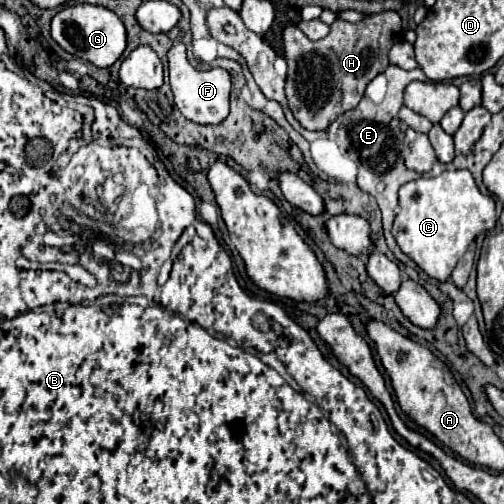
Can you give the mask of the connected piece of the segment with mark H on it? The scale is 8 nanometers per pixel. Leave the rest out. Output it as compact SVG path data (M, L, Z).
M394 10L364 16L356 24L336 18L330 34L316 42L308 40L298 26L288 26L284 30L284 56L288 62L286 98L294 118L306 130L326 130L340 114L354 110L368 82L388 68L388 52L400 40L402 22Z

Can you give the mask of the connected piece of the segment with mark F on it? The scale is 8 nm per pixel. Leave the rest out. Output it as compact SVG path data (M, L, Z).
M174 44L168 52L168 72L170 72L170 88L174 94L174 104L192 122L198 124L220 124L228 116L228 100L230 100L230 74L222 68L196 70L190 66L186 58L186 46Z

